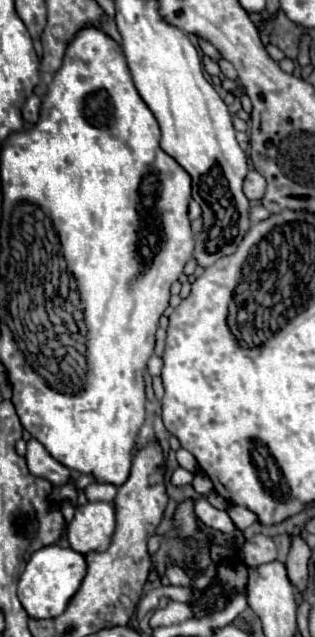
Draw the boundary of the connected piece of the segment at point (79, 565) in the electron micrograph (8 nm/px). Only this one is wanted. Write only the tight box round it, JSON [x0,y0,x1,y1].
[18,545,86,619]

